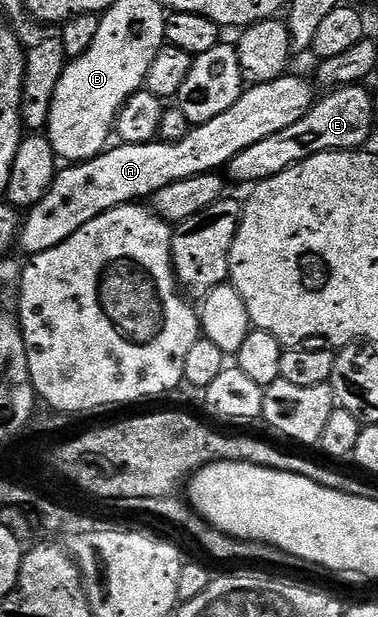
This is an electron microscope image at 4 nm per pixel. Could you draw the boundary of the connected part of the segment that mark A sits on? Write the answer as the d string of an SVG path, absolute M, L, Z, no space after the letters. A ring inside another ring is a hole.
M291 77L248 85L229 112L221 112L221 116L214 120L194 127L176 142L156 140L145 144L115 144L96 158L64 165L56 173L49 192L26 211L17 239L18 249L30 256L57 248L57 244L69 240L77 228L89 224L89 220L109 212L114 206L150 199L161 188L177 180L222 171L233 156L249 148L249 144L273 136L273 132L285 132L289 124L297 124L301 116L308 114L317 101L316 87L310 81Z

